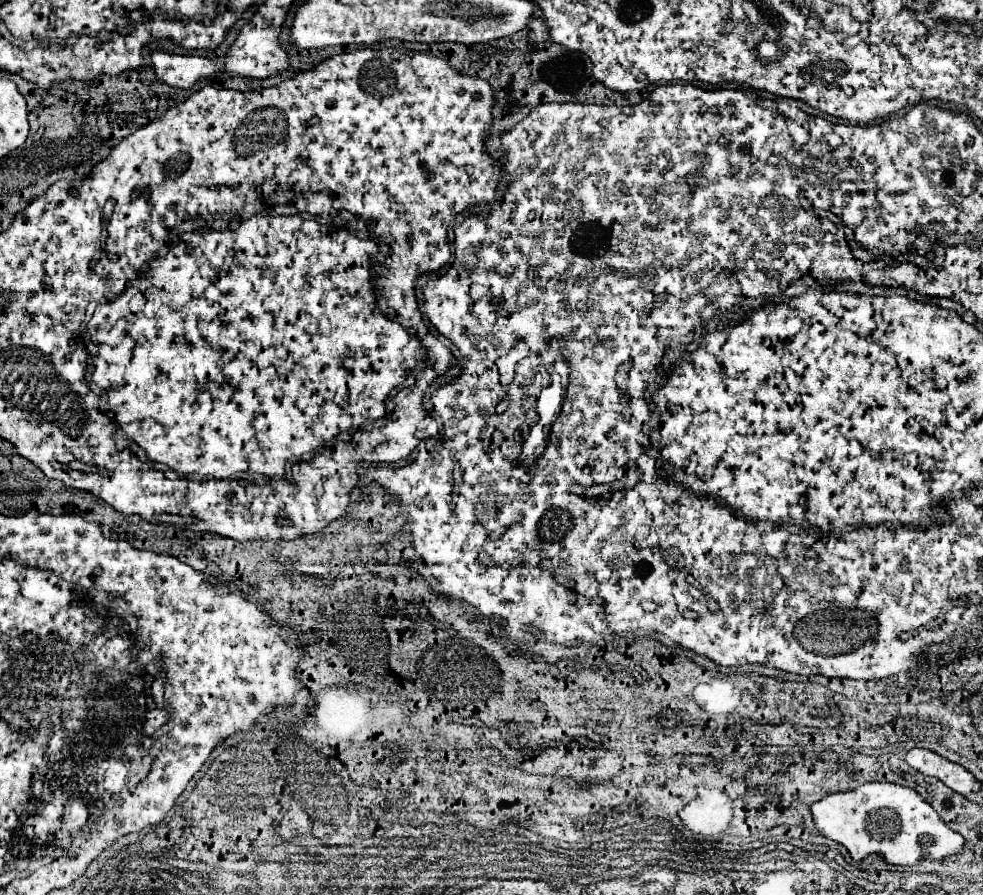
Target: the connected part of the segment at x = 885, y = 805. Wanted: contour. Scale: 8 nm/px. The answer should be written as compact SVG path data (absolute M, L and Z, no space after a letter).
M864 783L852 791L830 793L812 803L810 813L816 829L844 845L852 859L880 853L888 863L914 865L922 859L944 859L964 845L962 835L952 831L920 793L894 783Z

